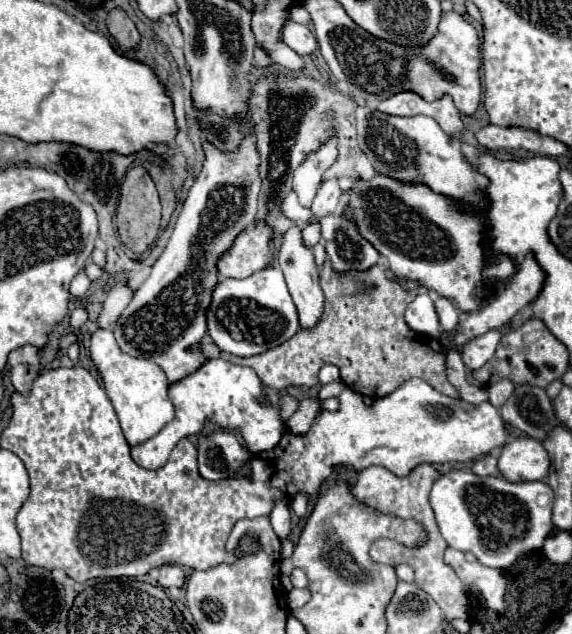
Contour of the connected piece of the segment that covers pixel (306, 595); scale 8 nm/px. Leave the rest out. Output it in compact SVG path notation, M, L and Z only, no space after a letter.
M294 588L294 590L288 594L288 606L290 606L292 610L302 608L308 600L310 600L310 590L308 590L308 588L302 588L302 590Z

